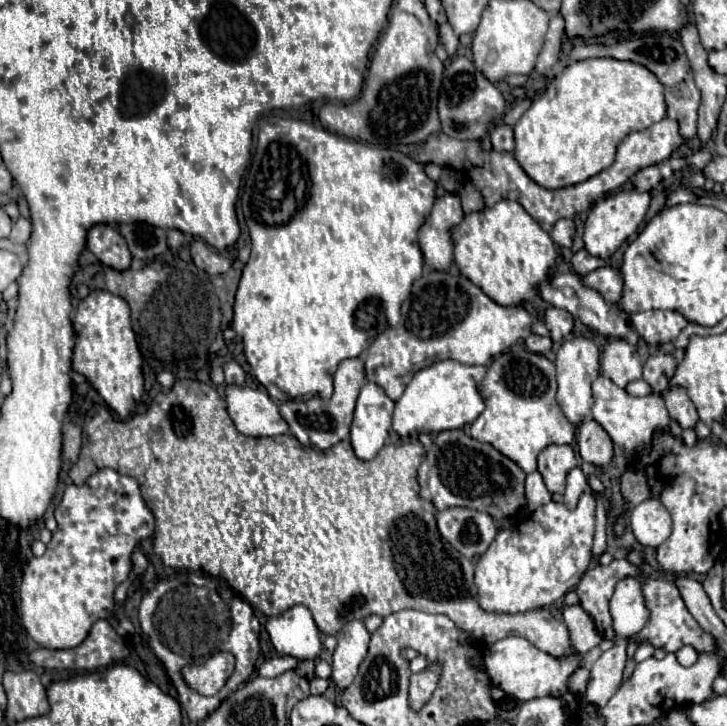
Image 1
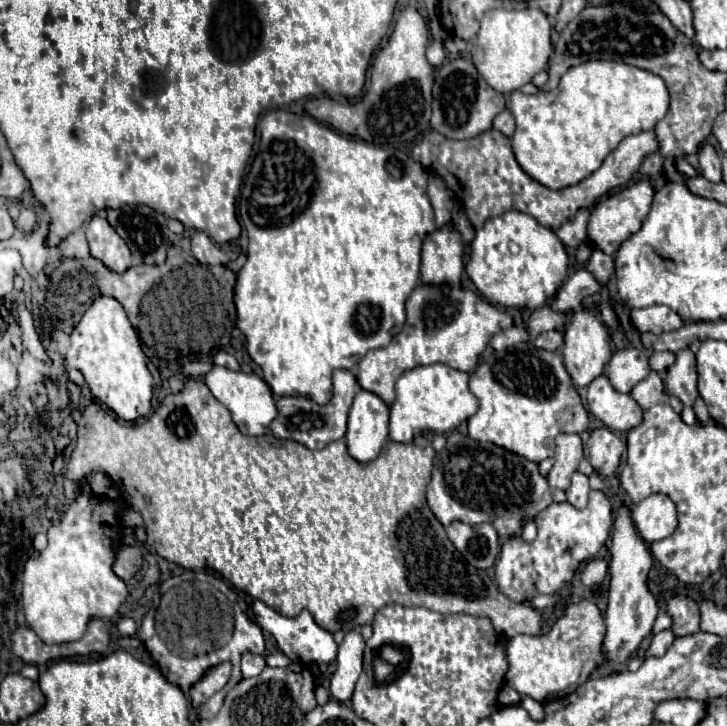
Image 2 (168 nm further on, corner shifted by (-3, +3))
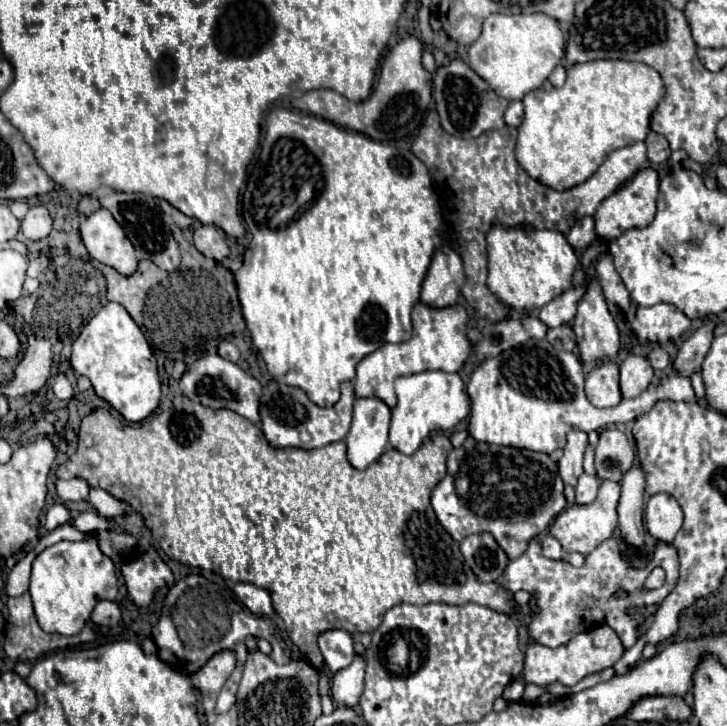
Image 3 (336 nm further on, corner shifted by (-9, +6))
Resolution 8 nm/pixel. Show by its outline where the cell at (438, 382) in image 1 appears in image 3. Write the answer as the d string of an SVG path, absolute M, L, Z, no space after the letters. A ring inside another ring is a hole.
M425 370L411 376L401 376L395 380L397 406L391 410L391 430L389 442L403 454L413 454L429 432L453 430L471 412L471 400L465 392L465 384L459 374L449 374L443 370Z

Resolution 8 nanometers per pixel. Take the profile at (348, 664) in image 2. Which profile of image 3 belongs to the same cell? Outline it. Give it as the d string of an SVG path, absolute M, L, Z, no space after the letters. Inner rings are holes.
M355 654L355 660L333 674L331 680L331 696L337 704L357 706L359 696L363 692L363 676L365 676L365 658Z

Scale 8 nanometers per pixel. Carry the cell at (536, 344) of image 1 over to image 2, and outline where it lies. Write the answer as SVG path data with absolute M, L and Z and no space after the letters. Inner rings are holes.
M547 331L547 333L539 335L533 343L535 343L537 347L541 347L541 349L557 351L557 349L563 347L563 333L559 333L559 331Z

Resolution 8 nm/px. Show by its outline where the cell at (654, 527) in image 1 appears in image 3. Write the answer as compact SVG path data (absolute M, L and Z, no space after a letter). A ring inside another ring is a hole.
M653 494L645 506L647 532L661 542L671 542L681 530L683 510L671 494Z

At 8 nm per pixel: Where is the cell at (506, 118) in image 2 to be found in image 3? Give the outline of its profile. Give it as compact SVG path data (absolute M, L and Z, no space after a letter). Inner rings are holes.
M521 100L509 102L509 106L505 110L505 124L517 128L521 124L521 120L523 120L523 104L521 104Z

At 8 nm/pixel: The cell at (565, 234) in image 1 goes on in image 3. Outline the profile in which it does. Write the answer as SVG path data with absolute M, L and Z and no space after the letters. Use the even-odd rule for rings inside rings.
M591 216L581 218L567 234L567 242L573 248L587 248L595 240L595 220Z

